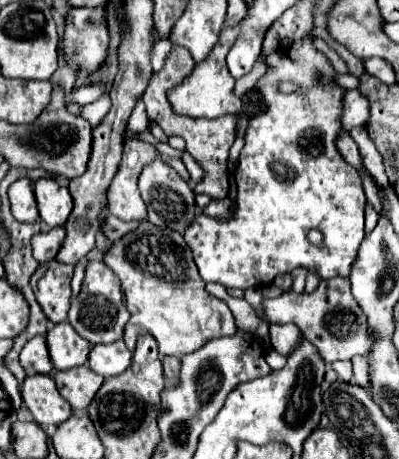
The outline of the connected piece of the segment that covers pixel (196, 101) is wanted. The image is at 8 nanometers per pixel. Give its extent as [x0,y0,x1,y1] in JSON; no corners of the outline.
[168,24,242,118]

